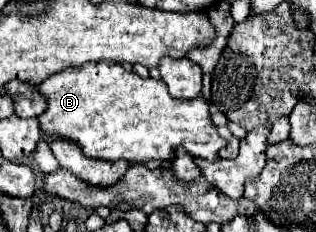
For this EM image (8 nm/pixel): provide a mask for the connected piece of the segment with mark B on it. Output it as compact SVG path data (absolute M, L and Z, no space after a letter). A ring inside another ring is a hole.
M85 63L77 69L65 69L39 85L39 91L49 99L49 107L39 115L39 127L45 133L57 133L73 143L77 143L85 155L97 159L125 159L129 163L147 163L151 159L171 161L179 145L185 147L193 157L203 157L207 161L219 159L219 149L225 145L225 139L219 135L217 127L211 121L211 103L199 95L191 101L173 99L167 93L165 83L159 79L141 79L133 71L127 73L117 63Z

